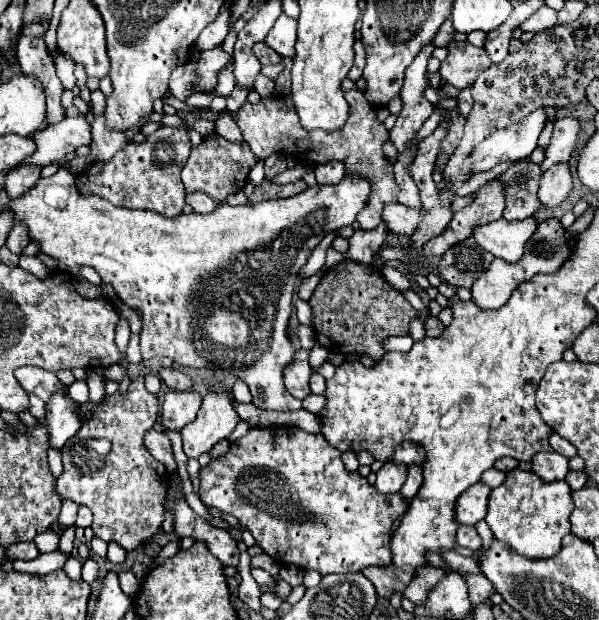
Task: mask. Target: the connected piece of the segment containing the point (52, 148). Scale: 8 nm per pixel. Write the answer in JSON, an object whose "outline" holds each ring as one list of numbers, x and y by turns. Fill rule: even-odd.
{"outline":[[66,117,64,121,56,123,56,125,48,125,44,131,38,131,32,135,32,139,36,141,36,151,28,157,28,161,24,161,22,165,50,165,52,161,58,161,62,163,64,157,68,153,74,153,76,147,80,145,90,145,90,125,84,117]]}

